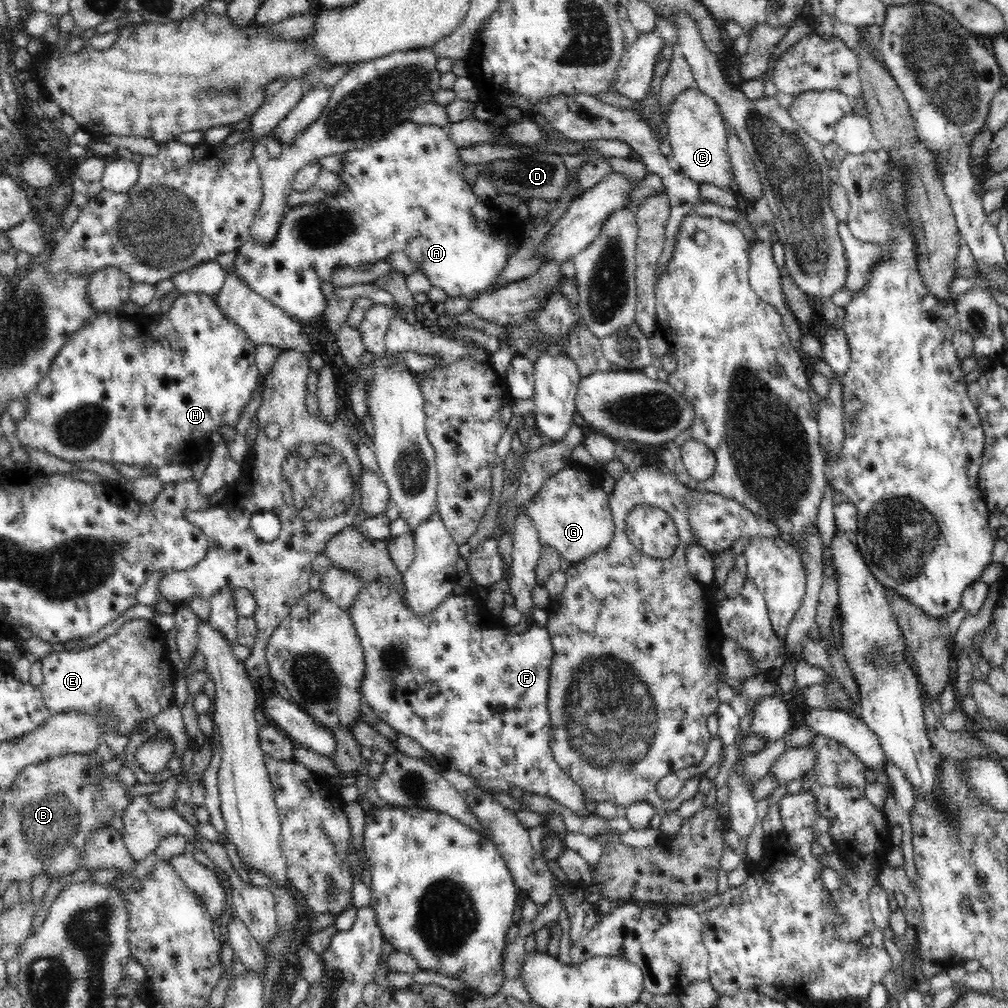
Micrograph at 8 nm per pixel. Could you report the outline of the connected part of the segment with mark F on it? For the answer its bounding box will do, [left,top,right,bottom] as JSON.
[348,577,588,818]

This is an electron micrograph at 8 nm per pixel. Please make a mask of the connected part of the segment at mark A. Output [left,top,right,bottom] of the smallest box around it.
[234,122,515,325]

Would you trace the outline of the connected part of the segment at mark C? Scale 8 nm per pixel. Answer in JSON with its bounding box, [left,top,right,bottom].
[664,88,734,190]

